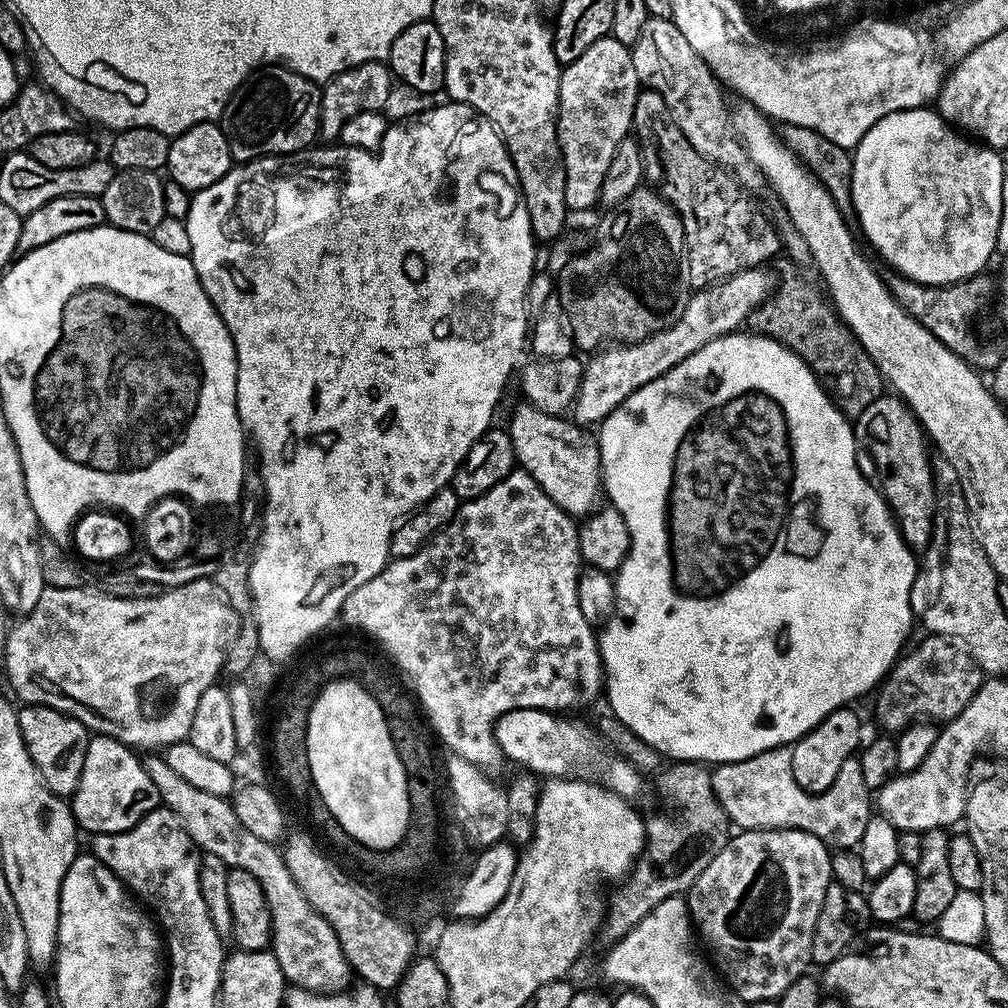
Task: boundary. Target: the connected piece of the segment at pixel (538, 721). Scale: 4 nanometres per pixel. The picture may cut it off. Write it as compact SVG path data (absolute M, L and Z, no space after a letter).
M519 708L508 711L496 721L493 736L496 744L503 750L504 756L512 763L518 762L521 767L542 778L565 779L583 775L598 754L599 741L588 727L574 722L568 716L550 713L540 708Z

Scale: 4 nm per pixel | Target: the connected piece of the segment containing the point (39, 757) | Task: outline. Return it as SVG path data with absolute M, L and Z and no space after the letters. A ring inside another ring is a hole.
M24 704L17 711L16 717L26 750L45 786L58 797L72 797L82 778L82 762L86 762L86 746L90 739L87 726L56 708L41 704Z

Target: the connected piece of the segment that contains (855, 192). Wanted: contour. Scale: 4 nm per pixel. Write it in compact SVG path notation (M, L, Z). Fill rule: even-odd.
M931 107L911 108L901 112L891 112L881 118L877 124L870 126L866 134L856 145L852 156L852 211L855 219L860 219L860 228L864 236L880 251L880 256L901 276L923 284L957 284L960 280L968 280L971 276L979 276L985 271L988 259L997 251L999 219L1002 218L1003 180L1006 177L1006 166L1002 162L999 151L977 142L967 135L961 134L940 113Z

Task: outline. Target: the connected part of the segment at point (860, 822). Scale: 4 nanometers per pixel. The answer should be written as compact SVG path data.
M791 747L771 748L754 758L711 769L712 789L737 829L797 828L809 832L832 850L852 850L866 834L866 822L874 814L874 800L862 779L859 759L842 762L838 778L824 792L804 792L792 773Z

